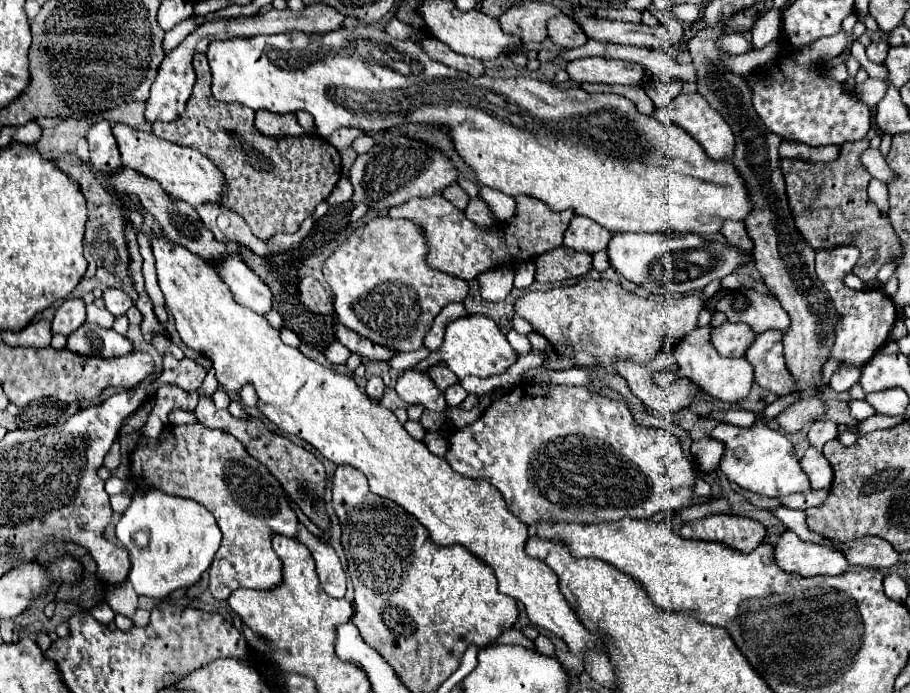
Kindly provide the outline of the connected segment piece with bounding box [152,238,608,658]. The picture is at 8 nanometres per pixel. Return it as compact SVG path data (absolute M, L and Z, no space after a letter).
M154 238L152 252L156 258L160 290L164 294L168 310L172 312L176 320L176 330L182 342L212 360L216 378L222 386L226 386L228 392L238 392L248 382L254 384L258 392L258 408L268 420L272 420L282 432L296 434L298 438L306 440L324 458L332 460L334 464L348 464L348 466L362 470L364 476L368 478L370 490L378 496L384 496L396 502L406 512L416 516L418 522L428 528L434 544L464 546L468 552L472 552L476 558L488 564L498 578L500 592L506 596L512 596L514 600L520 600L532 624L548 632L554 632L558 638L566 642L566 646L578 658L584 658L584 652L588 650L598 650L606 654L604 646L608 640L604 640L600 632L592 632L582 624L578 612L562 596L558 588L558 576L544 562L536 558L528 558L524 554L524 544L528 540L528 526L508 510L498 490L492 490L488 482L480 482L480 480L472 480L472 478L464 478L456 474L446 460L434 456L426 448L426 444L414 440L398 424L394 412L390 412L376 400L370 400L366 394L362 394L350 376L328 370L320 366L318 362L306 358L298 348L286 346L280 340L278 330L272 328L264 316L232 300L230 290L220 282L220 278L216 278L216 274L212 274L212 270L208 270L208 266L196 266L196 256L190 250L186 250L184 246L172 244L166 238Z

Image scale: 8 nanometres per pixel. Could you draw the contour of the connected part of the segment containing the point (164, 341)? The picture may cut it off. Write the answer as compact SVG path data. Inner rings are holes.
M154 334L152 346L154 346L160 354L170 354L170 356L174 356L174 358L184 358L182 350L180 350L180 348L170 340L170 336L166 336L166 334Z

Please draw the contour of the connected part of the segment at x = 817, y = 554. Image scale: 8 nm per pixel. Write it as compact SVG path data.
M786 530L774 548L776 562L786 572L800 576L840 576L850 566L842 552L822 548L812 542L800 540L792 530Z

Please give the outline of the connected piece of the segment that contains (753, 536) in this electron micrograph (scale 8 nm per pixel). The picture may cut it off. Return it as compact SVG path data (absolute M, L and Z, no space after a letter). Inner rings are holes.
M712 514L694 522L686 522L680 528L682 538L722 542L730 548L752 552L764 538L766 530L760 522L736 514Z

